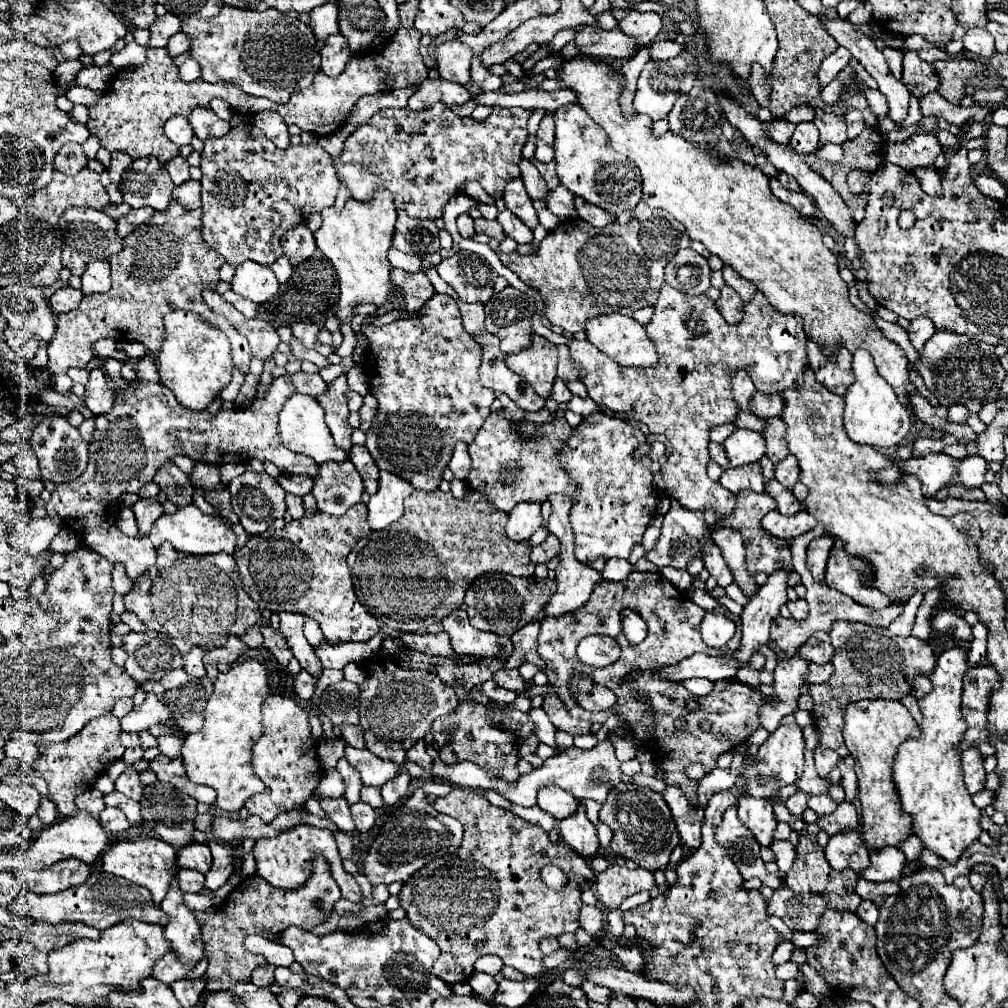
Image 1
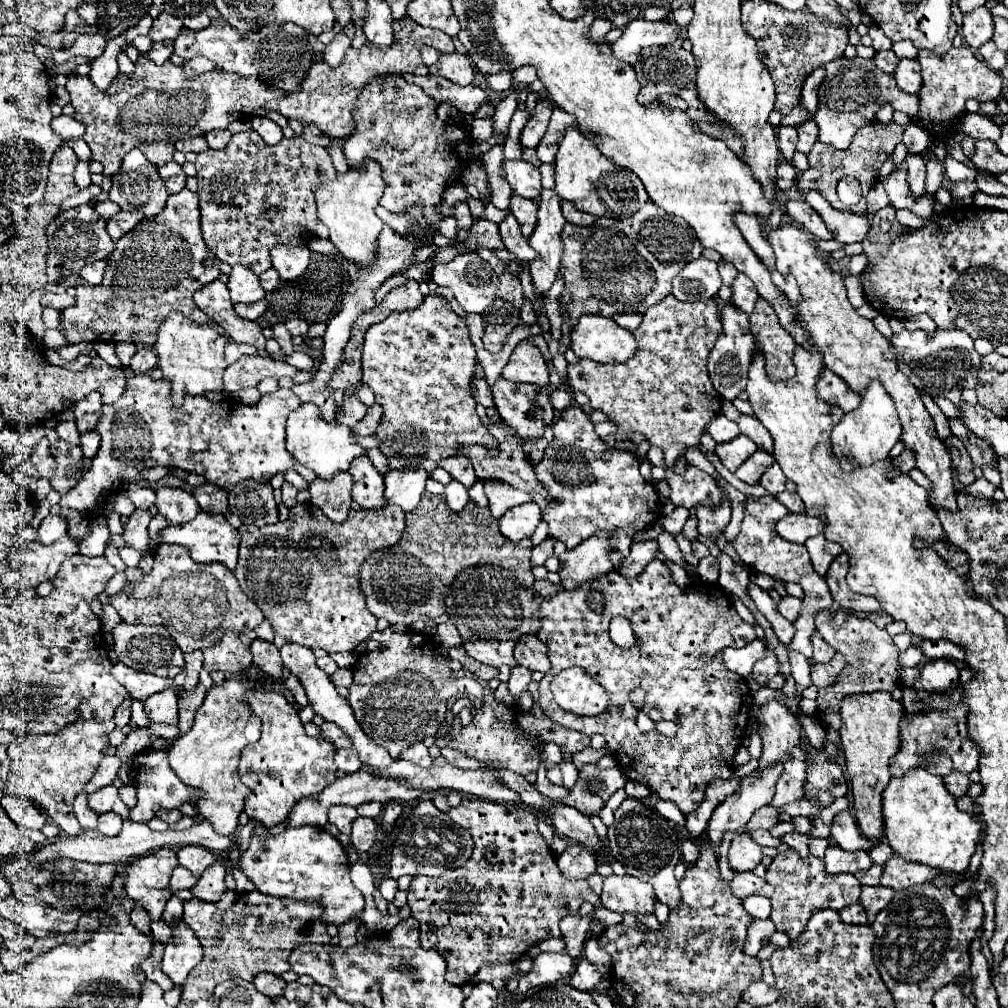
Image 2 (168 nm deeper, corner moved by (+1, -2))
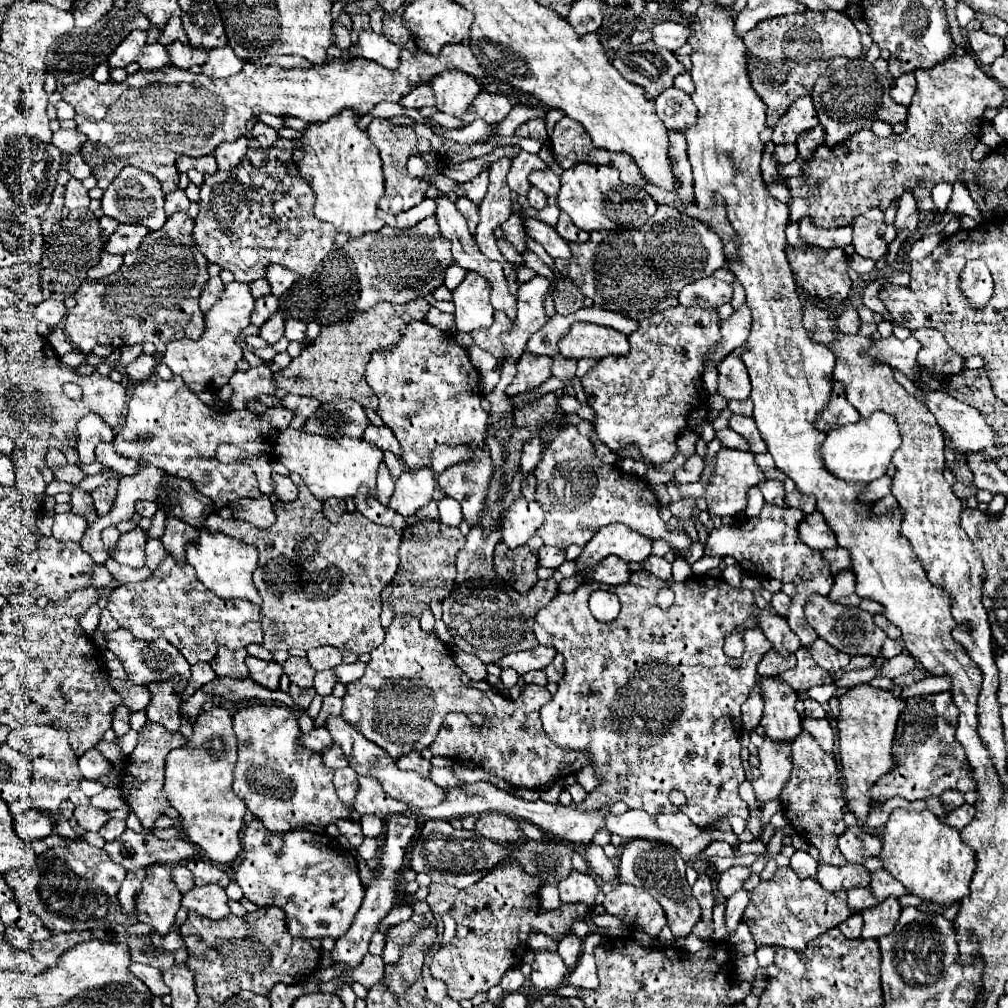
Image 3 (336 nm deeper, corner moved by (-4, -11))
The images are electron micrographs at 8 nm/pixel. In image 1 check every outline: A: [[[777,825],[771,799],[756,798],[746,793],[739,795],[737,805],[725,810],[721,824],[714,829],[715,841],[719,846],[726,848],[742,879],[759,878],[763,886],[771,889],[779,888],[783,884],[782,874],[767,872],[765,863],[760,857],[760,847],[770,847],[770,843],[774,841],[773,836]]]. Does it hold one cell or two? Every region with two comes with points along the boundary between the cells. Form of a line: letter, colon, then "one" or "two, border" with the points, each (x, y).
A: two, border (737, 805), (737, 817), (751, 831), (761, 846)

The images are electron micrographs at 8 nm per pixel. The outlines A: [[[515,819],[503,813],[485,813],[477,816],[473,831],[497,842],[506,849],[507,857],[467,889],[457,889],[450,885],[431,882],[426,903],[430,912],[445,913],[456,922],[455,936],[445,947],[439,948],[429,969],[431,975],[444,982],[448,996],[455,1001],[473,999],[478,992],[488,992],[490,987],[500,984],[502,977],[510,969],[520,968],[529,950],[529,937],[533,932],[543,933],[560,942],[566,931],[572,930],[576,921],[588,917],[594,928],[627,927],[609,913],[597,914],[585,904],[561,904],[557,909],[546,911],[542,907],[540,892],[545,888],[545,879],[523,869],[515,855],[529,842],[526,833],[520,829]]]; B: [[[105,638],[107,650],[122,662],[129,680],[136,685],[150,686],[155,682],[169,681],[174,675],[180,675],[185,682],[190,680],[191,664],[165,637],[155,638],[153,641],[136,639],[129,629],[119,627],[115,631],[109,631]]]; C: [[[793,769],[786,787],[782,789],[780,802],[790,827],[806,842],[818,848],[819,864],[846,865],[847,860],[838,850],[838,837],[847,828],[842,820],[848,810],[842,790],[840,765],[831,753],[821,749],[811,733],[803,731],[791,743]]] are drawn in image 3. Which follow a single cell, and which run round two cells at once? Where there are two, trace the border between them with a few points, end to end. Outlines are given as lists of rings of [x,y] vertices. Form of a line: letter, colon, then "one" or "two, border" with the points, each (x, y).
A: one
B: one
C: one

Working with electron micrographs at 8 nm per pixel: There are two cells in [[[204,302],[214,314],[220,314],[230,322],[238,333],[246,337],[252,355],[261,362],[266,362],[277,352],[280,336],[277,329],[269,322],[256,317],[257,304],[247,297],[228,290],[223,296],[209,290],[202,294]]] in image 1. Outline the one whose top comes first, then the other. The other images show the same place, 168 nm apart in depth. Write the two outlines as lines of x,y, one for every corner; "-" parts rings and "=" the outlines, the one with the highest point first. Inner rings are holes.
205,291
202,297
214,314
220,314
220,316
226,318
238,333
246,337
254,357
261,362
266,362
274,356
281,340
278,332
276,332
277,329
272,324
258,317
246,318
234,306
224,301
223,296
216,291
=
228,290
223,294
224,301
234,306
236,310
239,310
246,318
253,319
257,314
257,304
250,301
247,297
240,296
234,293
232,290

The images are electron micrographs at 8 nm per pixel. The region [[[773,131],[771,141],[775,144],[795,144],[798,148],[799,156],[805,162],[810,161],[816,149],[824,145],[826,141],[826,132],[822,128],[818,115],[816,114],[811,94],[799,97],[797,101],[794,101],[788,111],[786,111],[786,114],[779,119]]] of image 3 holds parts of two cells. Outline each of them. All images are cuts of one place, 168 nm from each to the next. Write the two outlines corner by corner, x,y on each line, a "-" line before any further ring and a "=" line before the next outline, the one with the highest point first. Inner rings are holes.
811,94
799,97
773,128
771,141
775,144
796,144
801,133
816,128
818,124
820,120
816,114
=
818,124
816,128
801,133
795,145
798,148
799,156
806,162
810,161
816,149
824,145
825,141
826,132
822,128
822,125

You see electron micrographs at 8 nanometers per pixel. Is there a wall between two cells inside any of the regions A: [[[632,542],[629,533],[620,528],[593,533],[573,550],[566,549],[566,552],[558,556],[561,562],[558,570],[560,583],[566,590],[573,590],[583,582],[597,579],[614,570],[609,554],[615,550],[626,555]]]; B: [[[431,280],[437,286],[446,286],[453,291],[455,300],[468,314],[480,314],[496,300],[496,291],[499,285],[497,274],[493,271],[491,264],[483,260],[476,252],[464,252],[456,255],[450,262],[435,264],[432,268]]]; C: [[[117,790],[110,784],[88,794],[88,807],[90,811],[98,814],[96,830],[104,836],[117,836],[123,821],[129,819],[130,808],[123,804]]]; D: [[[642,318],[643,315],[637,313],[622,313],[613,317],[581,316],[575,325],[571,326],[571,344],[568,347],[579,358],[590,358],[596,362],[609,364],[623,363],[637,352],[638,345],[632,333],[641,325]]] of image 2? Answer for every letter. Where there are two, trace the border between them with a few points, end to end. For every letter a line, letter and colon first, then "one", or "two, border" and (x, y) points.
A: one
B: one
C: two, border (98, 815), (106, 811), (112, 811), (124, 819)
D: two, border (613, 317), (619, 325), (632, 332)

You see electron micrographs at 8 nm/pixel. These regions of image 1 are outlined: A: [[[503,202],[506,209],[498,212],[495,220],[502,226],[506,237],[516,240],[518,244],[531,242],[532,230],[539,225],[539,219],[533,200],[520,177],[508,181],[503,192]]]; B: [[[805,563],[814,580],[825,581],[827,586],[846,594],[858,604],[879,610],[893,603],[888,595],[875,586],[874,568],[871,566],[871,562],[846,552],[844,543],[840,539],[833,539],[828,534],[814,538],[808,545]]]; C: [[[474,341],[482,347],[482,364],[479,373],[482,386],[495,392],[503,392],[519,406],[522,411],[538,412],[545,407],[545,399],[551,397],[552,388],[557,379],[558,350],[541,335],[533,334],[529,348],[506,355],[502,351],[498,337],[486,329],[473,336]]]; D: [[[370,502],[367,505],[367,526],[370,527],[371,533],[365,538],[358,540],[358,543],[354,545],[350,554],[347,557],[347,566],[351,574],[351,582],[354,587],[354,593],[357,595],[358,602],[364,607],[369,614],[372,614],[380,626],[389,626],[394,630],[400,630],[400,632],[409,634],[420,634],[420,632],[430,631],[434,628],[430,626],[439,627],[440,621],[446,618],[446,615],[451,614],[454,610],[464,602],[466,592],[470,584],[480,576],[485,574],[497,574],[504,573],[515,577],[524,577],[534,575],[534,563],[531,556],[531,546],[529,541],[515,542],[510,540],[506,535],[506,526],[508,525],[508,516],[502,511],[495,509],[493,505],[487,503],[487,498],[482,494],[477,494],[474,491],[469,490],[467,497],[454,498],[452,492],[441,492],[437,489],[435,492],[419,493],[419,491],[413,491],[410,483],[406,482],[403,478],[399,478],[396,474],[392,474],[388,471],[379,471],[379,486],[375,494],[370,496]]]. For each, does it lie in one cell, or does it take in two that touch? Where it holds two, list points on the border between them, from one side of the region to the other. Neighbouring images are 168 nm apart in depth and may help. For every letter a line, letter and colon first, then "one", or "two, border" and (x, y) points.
A: two, border (506, 209), (509, 209), (531, 230)
B: two, border (835, 539), (828, 552), (824, 571), (825, 580)
C: two, border (507, 355), (505, 362), (544, 399)
D: two, border (413, 491), (404, 499), (402, 512), (398, 519), (382, 529), (371, 531)

